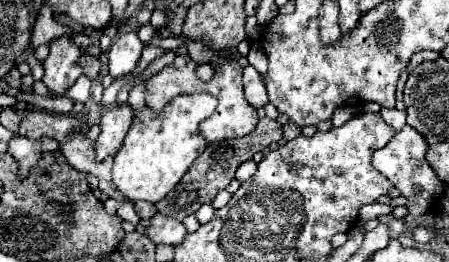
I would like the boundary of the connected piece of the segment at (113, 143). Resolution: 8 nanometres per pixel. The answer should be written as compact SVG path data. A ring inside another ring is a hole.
M112 106L104 110L104 114L100 116L100 136L96 140L98 162L106 160L108 156L116 156L116 152L124 144L130 124L132 124L132 108Z

